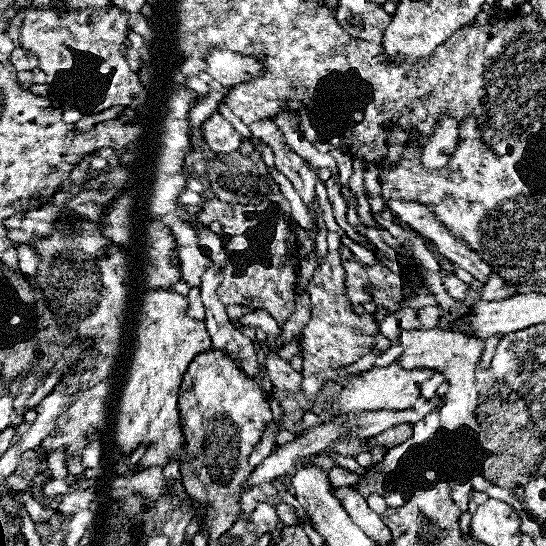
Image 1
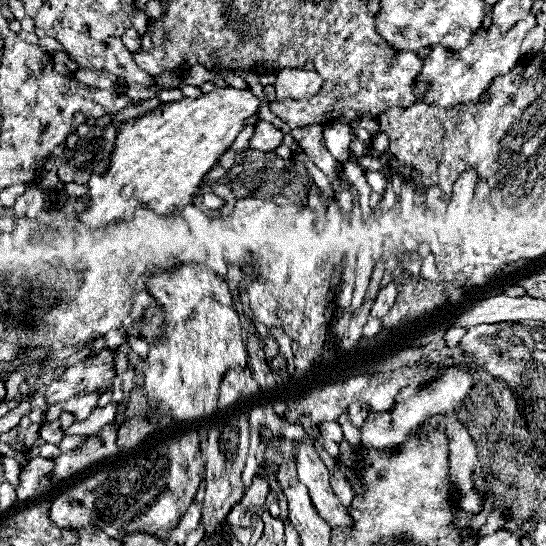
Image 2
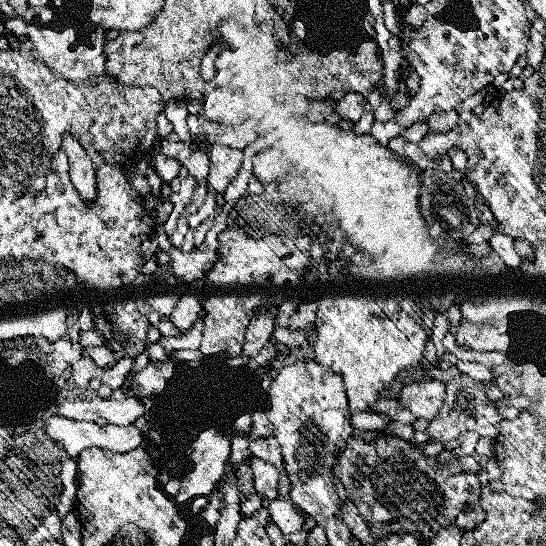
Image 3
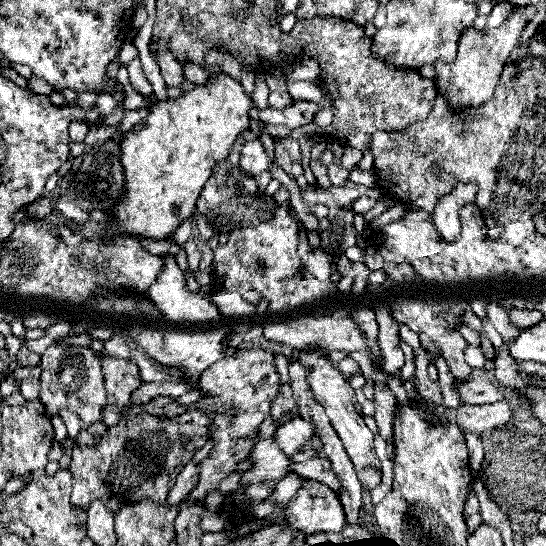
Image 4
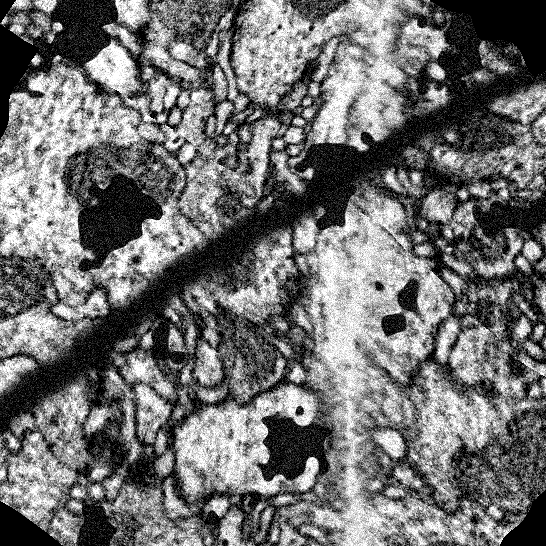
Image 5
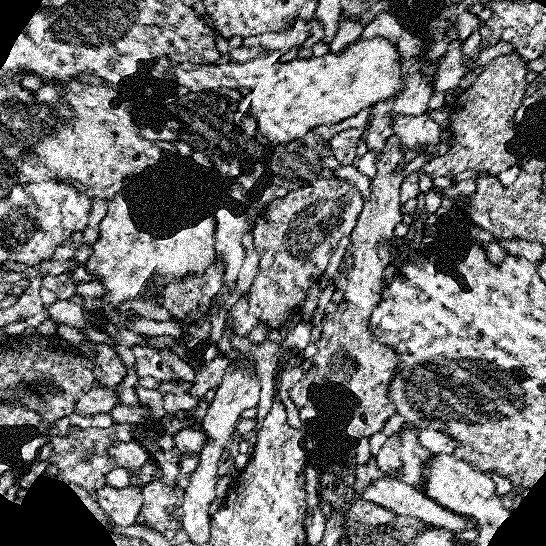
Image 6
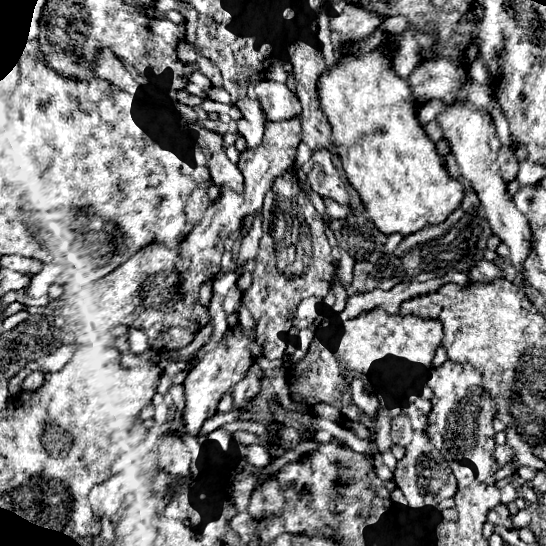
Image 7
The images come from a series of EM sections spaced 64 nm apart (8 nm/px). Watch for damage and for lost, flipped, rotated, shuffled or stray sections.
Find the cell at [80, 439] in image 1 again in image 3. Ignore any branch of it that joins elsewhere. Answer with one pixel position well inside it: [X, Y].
[493, 338]

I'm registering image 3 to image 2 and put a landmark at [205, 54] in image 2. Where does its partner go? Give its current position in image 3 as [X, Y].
[342, 83]

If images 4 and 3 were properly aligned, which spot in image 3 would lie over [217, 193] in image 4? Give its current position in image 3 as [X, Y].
[313, 204]

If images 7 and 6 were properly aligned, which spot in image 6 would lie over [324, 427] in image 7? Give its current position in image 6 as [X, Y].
[139, 322]

